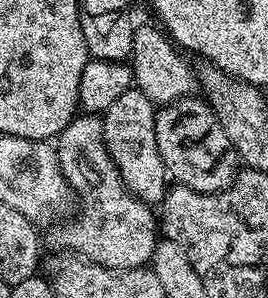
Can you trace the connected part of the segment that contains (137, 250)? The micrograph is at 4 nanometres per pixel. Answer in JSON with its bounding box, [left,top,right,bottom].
[45,113,160,270]

